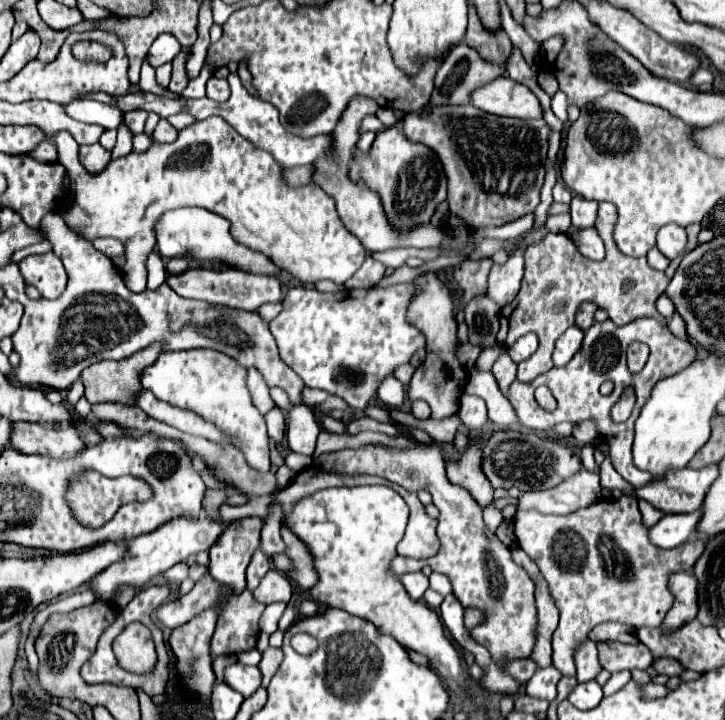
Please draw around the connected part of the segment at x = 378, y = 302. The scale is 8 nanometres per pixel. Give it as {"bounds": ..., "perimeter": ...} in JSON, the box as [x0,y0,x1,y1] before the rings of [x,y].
{"bounds":[269,283,425,411],"perimeter":[[[395,283],[389,287],[343,289],[339,293],[319,293],[317,289],[293,287],[283,297],[283,311],[269,323],[279,345],[281,359],[303,379],[309,389],[323,389],[341,397],[355,411],[363,411],[373,401],[381,381],[401,365],[407,365],[417,349],[425,347],[425,335],[407,321],[407,309],[417,293],[415,283]]]}

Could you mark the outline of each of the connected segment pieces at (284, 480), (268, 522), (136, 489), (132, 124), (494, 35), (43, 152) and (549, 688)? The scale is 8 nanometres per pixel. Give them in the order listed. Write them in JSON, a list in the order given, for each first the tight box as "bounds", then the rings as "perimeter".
[{"bounds":[271,465,297,495],"perimeter":[[[281,465],[281,467],[277,469],[277,473],[275,473],[275,475],[277,475],[277,483],[279,483],[279,487],[271,493],[272,495],[281,491],[283,487],[287,487],[287,485],[295,479],[295,475],[297,475],[297,473],[295,473],[295,471],[291,471],[287,465]]]},{"bounds":[260,502,285,556],"perimeter":[[[273,502],[269,508],[269,517],[264,519],[260,539],[260,548],[268,556],[282,554],[285,551],[285,543],[280,535],[281,518],[281,507]]]},{"bounds":[67,473,151,527],"perimeter":[[[85,473],[79,481],[75,481],[67,493],[67,501],[75,513],[75,517],[87,525],[87,527],[101,527],[105,521],[109,521],[115,511],[121,505],[131,503],[131,501],[145,501],[151,497],[151,489],[147,483],[135,479],[135,477],[117,477],[109,479],[99,473]]]},{"bounds":[123,111,147,133],"perimeter":[[[129,111],[129,113],[125,113],[123,121],[125,121],[125,125],[129,127],[131,133],[143,133],[145,119],[147,119],[145,111]]]},{"bounds":[465,1,511,61],"perimeter":[[[469,1],[469,27],[467,27],[465,43],[471,45],[473,49],[479,49],[479,53],[483,57],[489,57],[491,61],[505,61],[511,53],[511,41],[505,35],[505,31],[503,29],[489,31],[481,23],[477,9],[475,5],[471,5],[471,1]]]},{"bounds":[29,139,55,163],"perimeter":[[[47,139],[43,145],[39,145],[35,151],[29,153],[31,157],[37,157],[37,161],[41,163],[53,163],[55,161],[55,147],[51,145],[51,141]]]},{"bounds":[527,667,561,701],"perimeter":[[[555,667],[539,669],[527,683],[527,695],[535,699],[553,701],[557,697],[557,681],[561,679],[561,673]]]}]

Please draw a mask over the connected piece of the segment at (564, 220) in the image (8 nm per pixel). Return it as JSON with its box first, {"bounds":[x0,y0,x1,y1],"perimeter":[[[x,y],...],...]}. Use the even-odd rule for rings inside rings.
{"bounds":[545,213,571,233],"perimeter":[[[559,213],[559,215],[551,215],[547,221],[545,221],[547,229],[553,231],[553,233],[561,233],[561,231],[567,231],[571,227],[571,217],[569,213]]]}

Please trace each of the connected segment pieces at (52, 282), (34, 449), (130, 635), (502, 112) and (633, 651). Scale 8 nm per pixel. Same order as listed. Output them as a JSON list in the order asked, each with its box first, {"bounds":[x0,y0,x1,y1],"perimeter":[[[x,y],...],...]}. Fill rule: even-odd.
[{"bounds":[19,253,67,299],"perimeter":[[[55,253],[29,255],[19,261],[19,271],[25,285],[33,285],[47,299],[57,299],[67,285],[67,273],[61,259]]]},{"bounds":[11,423,85,459],"perimeter":[[[15,423],[11,433],[11,445],[23,453],[43,455],[53,459],[69,459],[85,449],[83,439],[77,435],[75,427],[53,431],[51,427],[33,423]]]},{"bounds":[113,623,157,673],"perimeter":[[[141,623],[127,625],[127,629],[123,629],[123,633],[115,637],[113,651],[119,663],[133,673],[145,673],[153,669],[157,659],[151,631]]]},{"bounds":[471,77,541,119],"perimeter":[[[497,77],[471,93],[471,105],[499,117],[541,119],[541,105],[535,93],[509,77]]]},{"bounds":[599,641,653,671],"perimeter":[[[599,641],[599,663],[607,671],[621,671],[621,669],[647,669],[653,663],[653,655],[649,653],[647,645],[641,643],[619,643],[619,641]]]}]

